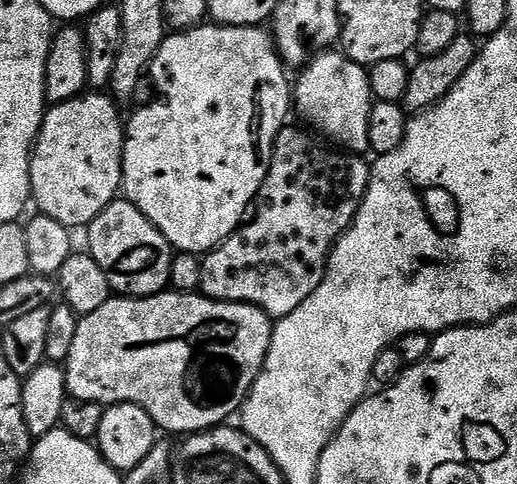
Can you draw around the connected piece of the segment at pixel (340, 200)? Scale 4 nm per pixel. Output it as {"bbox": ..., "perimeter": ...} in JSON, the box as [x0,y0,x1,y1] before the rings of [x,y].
{"bbox":[199,125,371,321],"perimeter":[[[292,125],[281,128],[276,141],[273,143],[273,156],[269,162],[269,172],[263,181],[261,191],[257,194],[255,210],[252,212],[251,218],[201,259],[201,285],[199,291],[205,298],[218,299],[220,303],[249,303],[253,307],[264,311],[270,319],[276,321],[287,317],[287,313],[295,313],[295,309],[299,309],[299,305],[303,305],[303,301],[307,301],[307,297],[311,297],[311,293],[315,293],[315,289],[319,289],[319,285],[325,276],[325,264],[329,261],[329,252],[333,250],[333,244],[341,238],[343,232],[349,230],[353,218],[357,216],[357,211],[361,208],[361,202],[369,188],[371,167],[368,162],[364,163],[361,160],[364,158],[360,154],[342,153],[340,150],[330,149],[328,146],[325,146],[326,148],[320,147],[316,143],[318,140],[308,130],[305,131],[300,131],[299,128],[292,127]]]}

